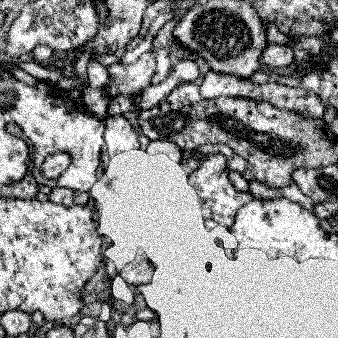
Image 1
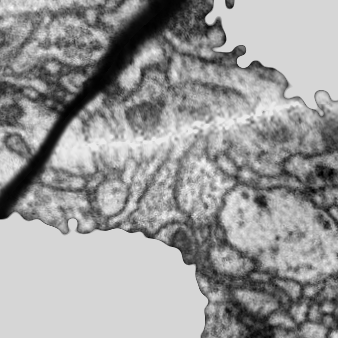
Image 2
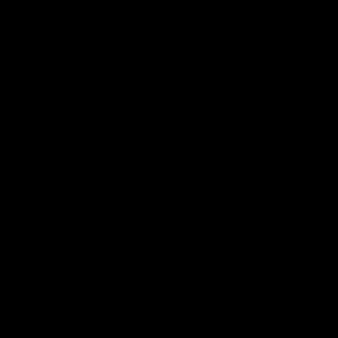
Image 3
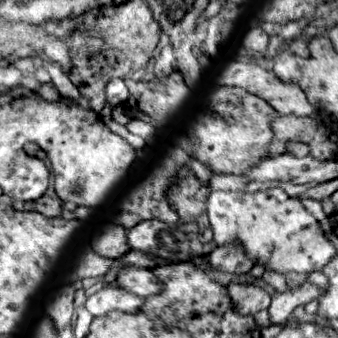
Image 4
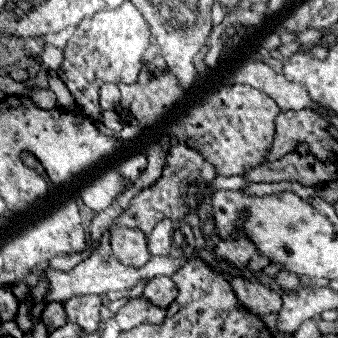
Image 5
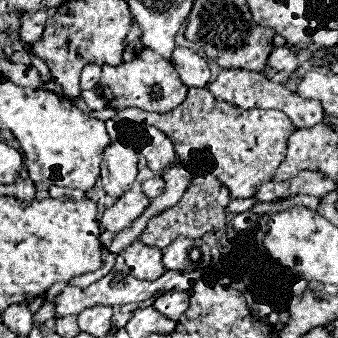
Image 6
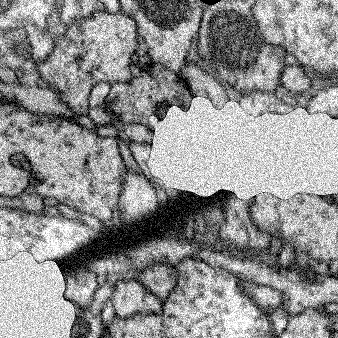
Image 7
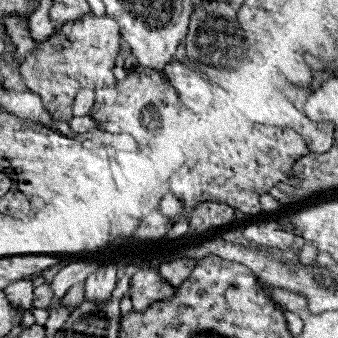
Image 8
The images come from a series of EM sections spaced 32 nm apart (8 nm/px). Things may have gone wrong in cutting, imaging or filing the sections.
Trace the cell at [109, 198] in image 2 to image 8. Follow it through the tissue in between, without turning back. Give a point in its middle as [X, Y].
[153, 228]

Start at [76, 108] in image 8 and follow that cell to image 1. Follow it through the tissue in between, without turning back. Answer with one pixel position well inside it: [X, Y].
[99, 77]

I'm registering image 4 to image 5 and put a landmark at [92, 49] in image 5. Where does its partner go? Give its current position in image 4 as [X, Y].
[97, 45]

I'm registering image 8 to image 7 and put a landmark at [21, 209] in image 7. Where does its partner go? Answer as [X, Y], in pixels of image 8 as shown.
[9, 214]

